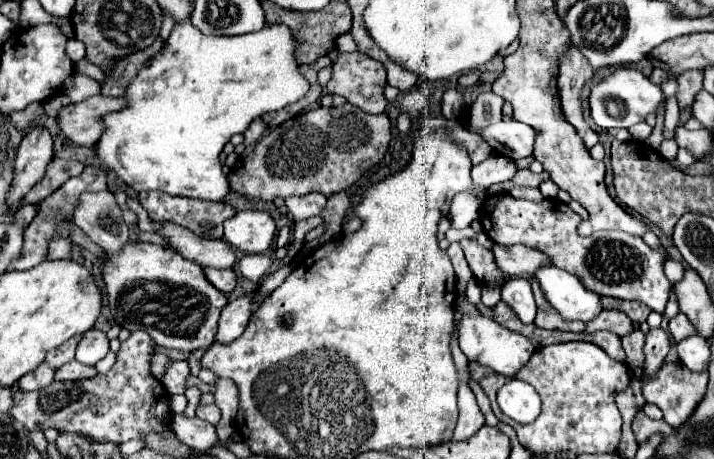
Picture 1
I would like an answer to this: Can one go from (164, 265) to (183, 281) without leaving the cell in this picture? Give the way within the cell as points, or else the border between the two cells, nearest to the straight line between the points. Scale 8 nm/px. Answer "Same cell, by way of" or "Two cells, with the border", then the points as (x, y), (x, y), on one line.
Same cell, by way of (173, 273)

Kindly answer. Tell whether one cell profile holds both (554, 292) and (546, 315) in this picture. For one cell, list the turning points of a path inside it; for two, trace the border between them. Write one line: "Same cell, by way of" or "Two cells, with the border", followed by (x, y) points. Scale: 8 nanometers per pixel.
Two cells, with the border (533, 278), (539, 281), (542, 297), (545, 297), (545, 300), (563, 318), (566, 318), (570, 321), (585, 322)

